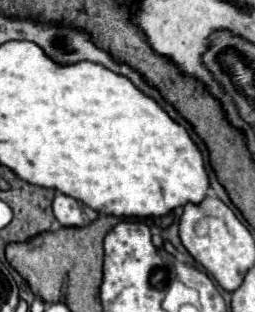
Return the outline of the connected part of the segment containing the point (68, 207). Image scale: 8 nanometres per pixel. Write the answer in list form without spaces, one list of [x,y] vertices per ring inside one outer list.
[[[56,194],[54,198],[54,216],[56,220],[64,226],[64,228],[80,228],[84,226],[84,218],[82,218],[82,210],[78,200],[64,196],[64,194]]]

